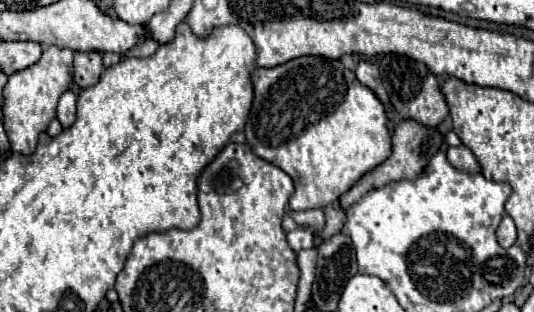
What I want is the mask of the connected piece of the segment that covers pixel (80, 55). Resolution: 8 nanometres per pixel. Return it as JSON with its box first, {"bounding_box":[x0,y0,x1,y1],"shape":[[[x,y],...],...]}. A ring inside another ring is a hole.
{"bounding_box":[74,52,102,88],"shape":[[[76,52],[74,54],[74,82],[80,88],[94,86],[102,74],[102,54],[100,52]]]}

